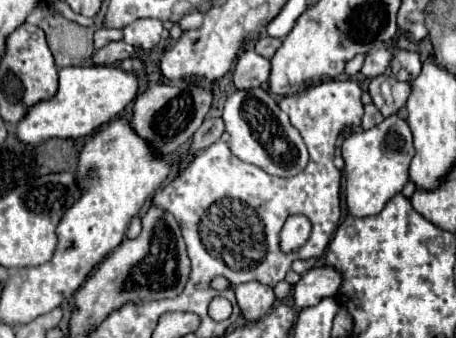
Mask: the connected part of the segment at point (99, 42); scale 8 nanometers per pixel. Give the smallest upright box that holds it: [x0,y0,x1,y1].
[93,27,123,51]

